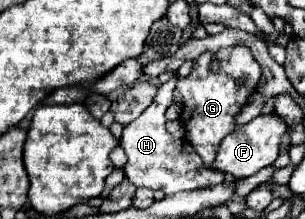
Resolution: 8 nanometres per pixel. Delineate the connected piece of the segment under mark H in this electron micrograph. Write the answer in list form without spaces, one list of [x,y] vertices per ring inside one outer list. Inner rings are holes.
[[[178,74],[172,76],[168,82],[164,82],[162,86],[158,86],[158,94],[156,94],[154,102],[142,112],[140,118],[136,118],[128,126],[124,126],[124,134],[120,138],[120,146],[128,158],[128,162],[124,166],[126,178],[134,186],[164,190],[164,194],[176,194],[176,192],[184,192],[184,190],[216,186],[216,184],[224,182],[224,174],[220,174],[218,170],[212,170],[212,168],[204,168],[196,150],[194,148],[190,150],[190,146],[184,144],[184,140],[172,138],[164,128],[164,124],[166,124],[164,112],[172,104],[172,94],[174,94],[176,82],[178,82]]]

